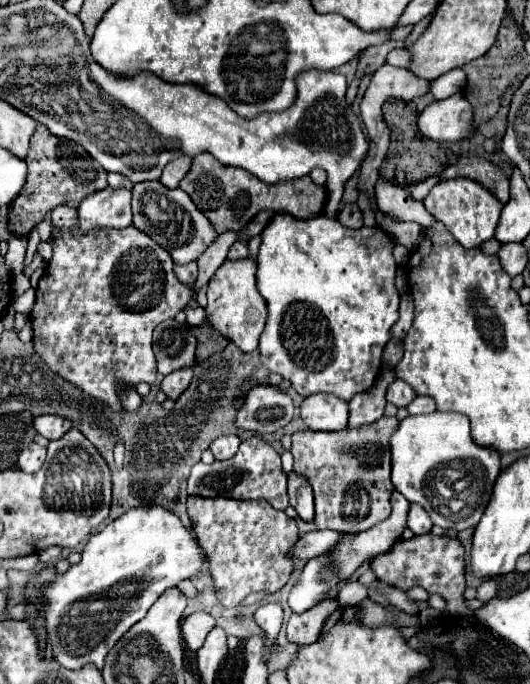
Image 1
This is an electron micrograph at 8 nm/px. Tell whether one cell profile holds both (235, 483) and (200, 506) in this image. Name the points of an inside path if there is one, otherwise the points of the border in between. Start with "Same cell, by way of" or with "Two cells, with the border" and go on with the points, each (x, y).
Two cells, with the border (189, 496), (201, 495), (202, 497), (209, 498), (225, 497), (239, 500), (265, 499), (274, 509), (284, 510)

